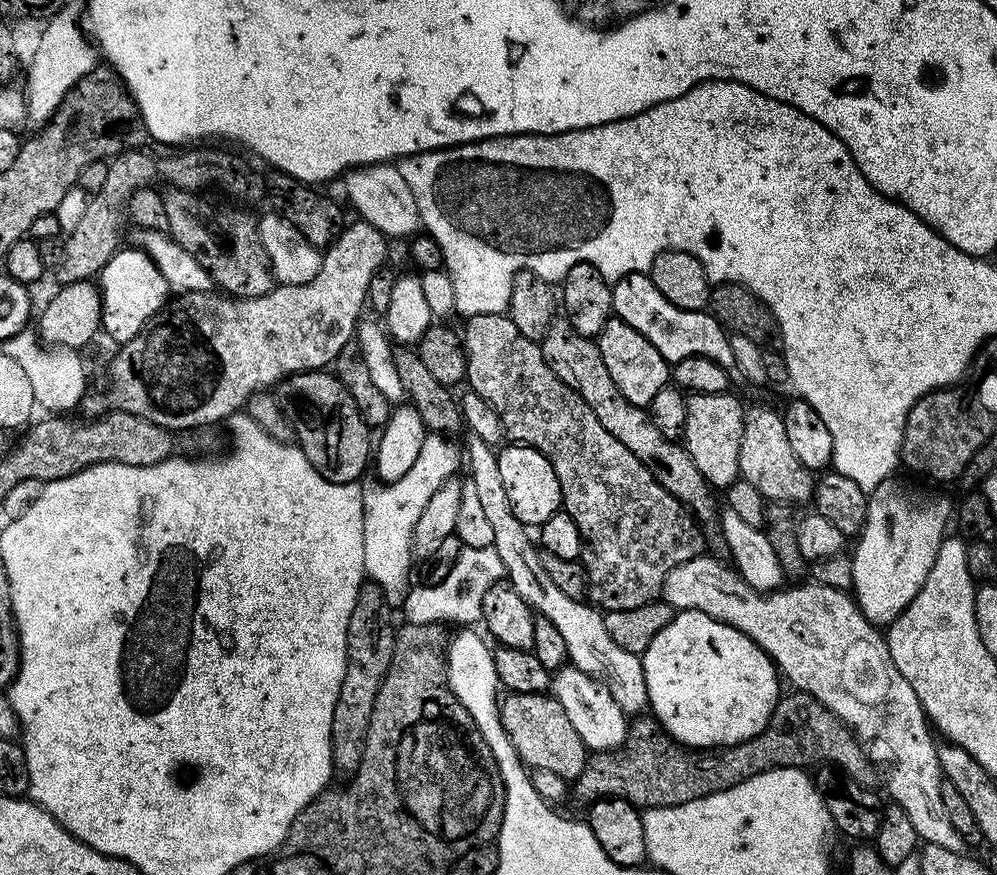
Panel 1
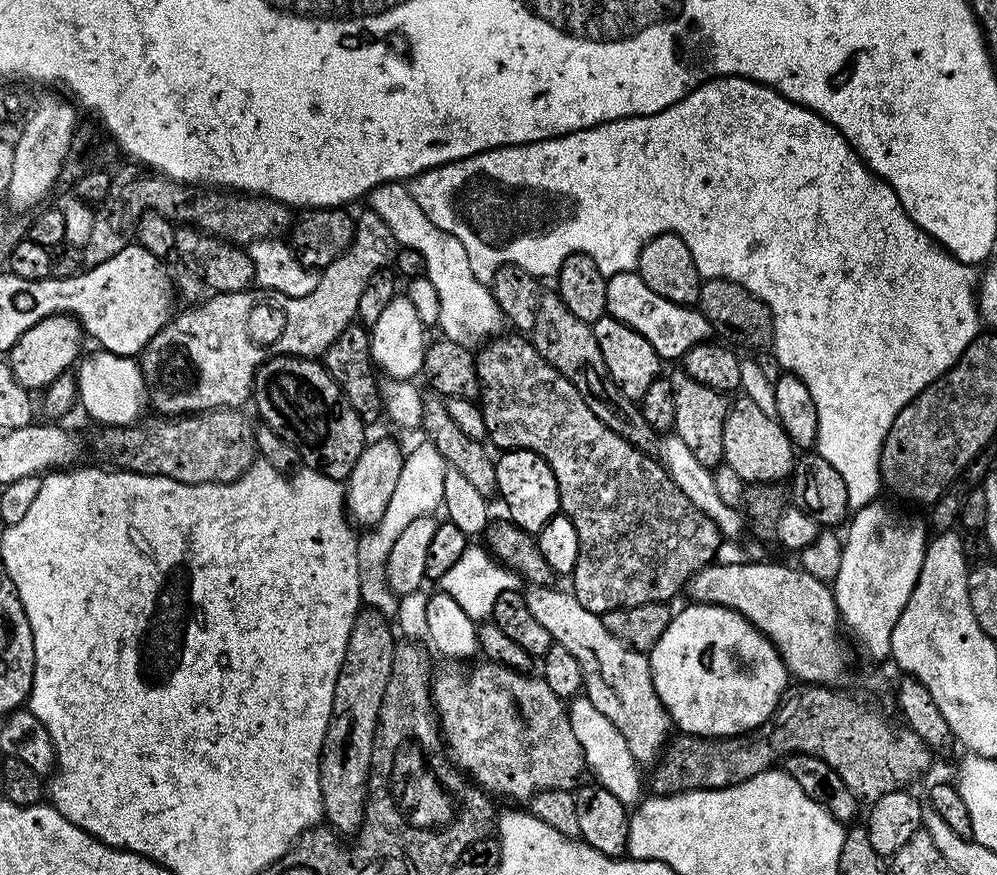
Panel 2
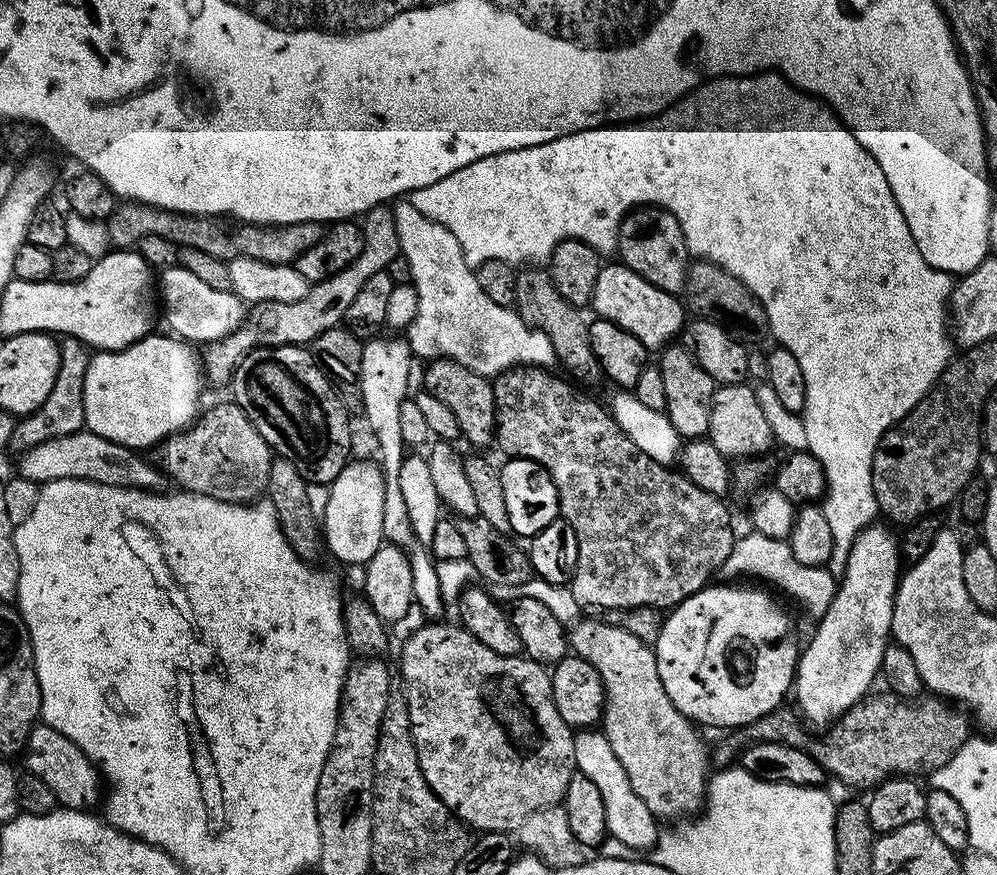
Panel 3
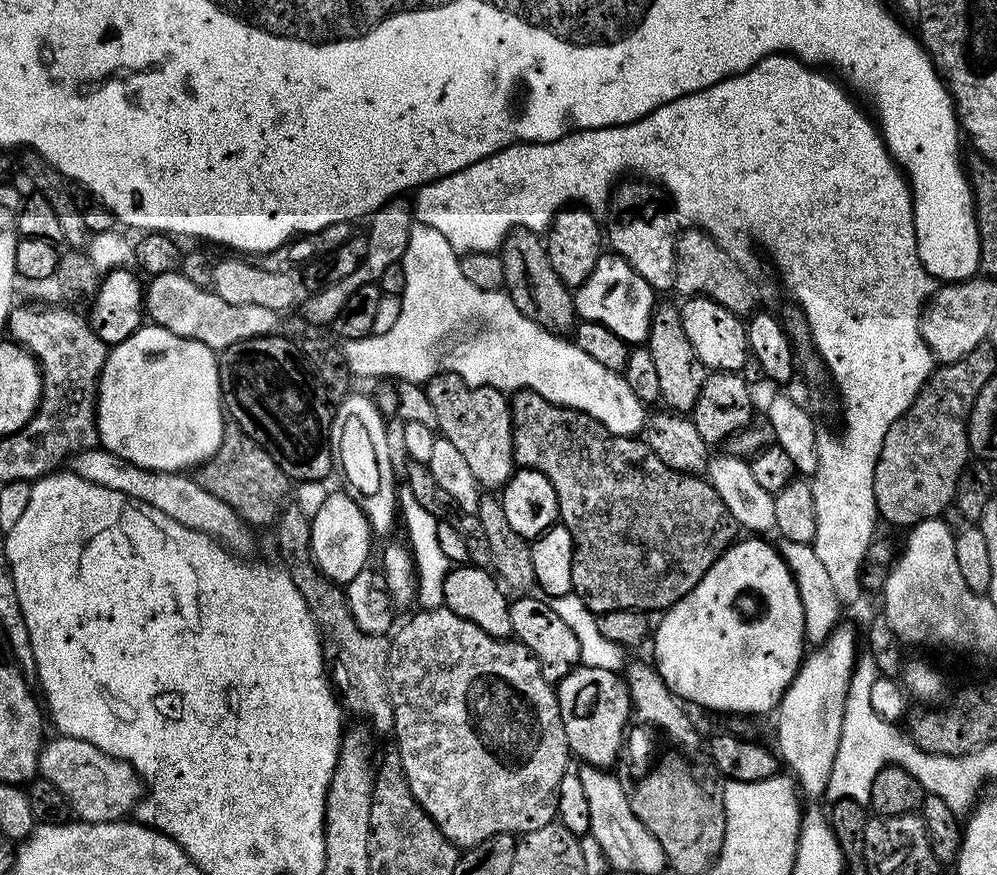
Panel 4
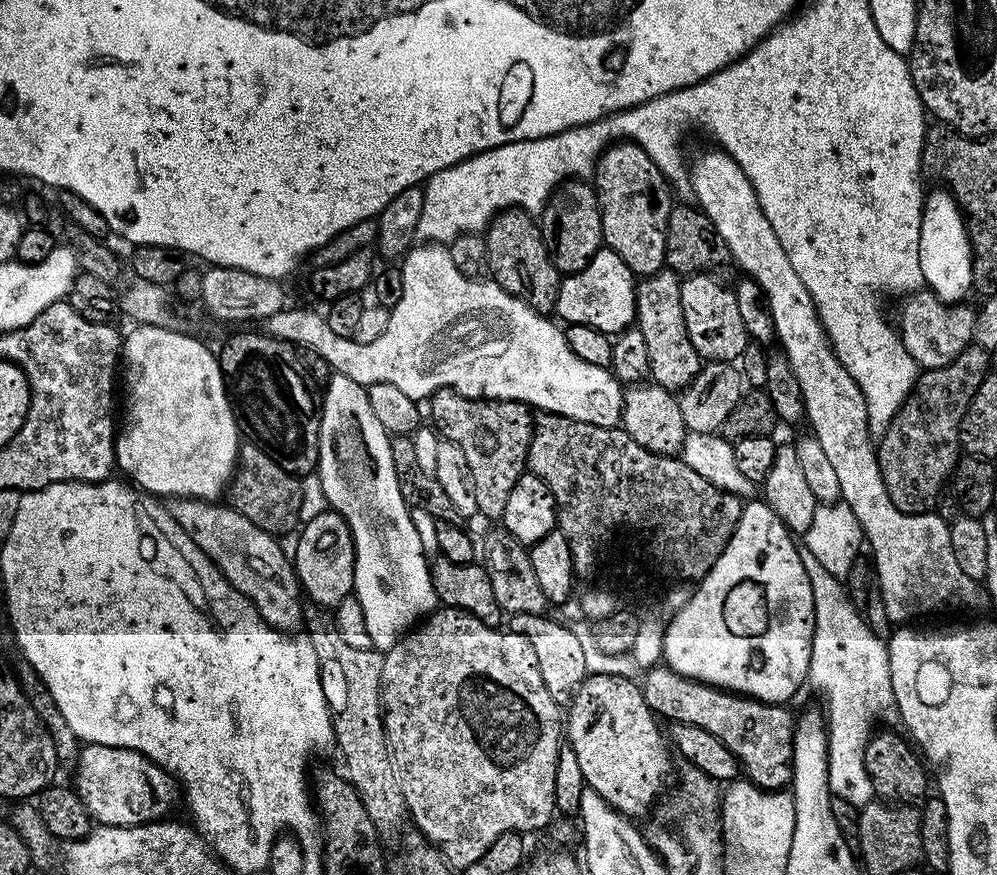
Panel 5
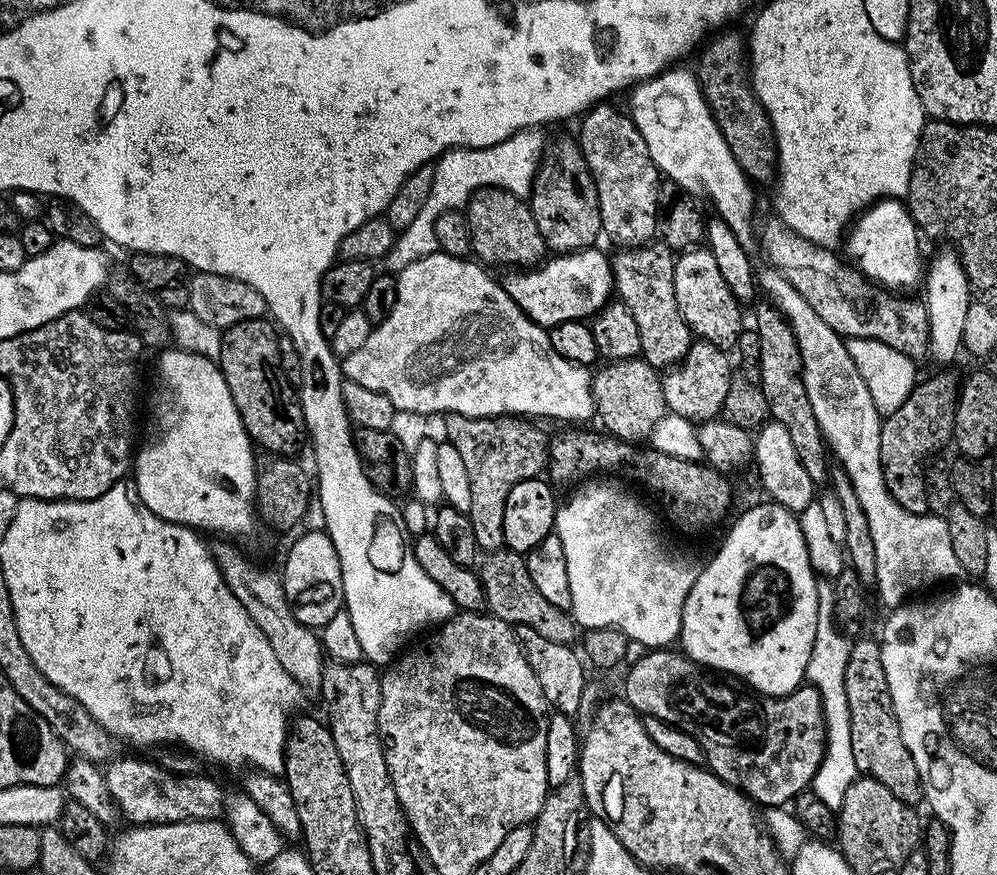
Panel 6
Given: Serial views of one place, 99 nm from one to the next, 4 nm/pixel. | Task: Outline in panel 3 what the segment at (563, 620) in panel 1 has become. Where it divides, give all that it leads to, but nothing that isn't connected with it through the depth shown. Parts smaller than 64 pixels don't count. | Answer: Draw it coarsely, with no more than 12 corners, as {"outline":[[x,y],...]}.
{"outline":[[596,620],[570,632],[604,683],[602,731],[653,816],[701,811],[710,748],[656,653]]}

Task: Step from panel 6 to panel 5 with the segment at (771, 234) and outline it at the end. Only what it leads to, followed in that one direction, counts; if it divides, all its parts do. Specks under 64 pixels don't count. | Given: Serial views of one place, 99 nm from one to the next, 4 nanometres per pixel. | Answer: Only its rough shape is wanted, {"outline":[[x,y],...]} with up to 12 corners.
{"outline":[[903,297],[900,341],[921,369],[973,343],[975,307]]}

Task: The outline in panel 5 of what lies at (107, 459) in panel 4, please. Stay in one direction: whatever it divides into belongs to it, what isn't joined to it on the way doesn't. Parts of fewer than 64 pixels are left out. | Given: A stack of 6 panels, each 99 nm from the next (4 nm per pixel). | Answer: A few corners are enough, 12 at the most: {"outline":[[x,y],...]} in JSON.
{"outline":[[172,498],[178,526],[260,617],[302,624],[281,541],[224,502]]}

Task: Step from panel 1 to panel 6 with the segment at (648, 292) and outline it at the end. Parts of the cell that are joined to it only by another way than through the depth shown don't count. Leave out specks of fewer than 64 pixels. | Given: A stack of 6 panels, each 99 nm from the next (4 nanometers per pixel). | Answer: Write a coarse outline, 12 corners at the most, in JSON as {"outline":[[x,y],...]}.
{"outline":[[599,247],[503,277],[545,330],[587,321],[614,296]]}

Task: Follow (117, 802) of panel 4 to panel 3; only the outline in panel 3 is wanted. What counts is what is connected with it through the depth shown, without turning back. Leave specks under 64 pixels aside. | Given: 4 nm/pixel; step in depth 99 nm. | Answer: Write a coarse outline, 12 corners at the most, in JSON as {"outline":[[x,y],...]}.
{"outline":[[38,722],[23,767],[61,807],[93,809],[100,769],[78,745]]}

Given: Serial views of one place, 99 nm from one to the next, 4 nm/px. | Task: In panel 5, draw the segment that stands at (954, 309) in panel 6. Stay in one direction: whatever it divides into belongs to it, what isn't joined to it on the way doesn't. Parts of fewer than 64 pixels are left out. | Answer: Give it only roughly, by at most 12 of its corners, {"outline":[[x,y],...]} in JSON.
{"outline":[[947,190],[927,193],[918,262],[927,291],[973,291],[972,243]]}

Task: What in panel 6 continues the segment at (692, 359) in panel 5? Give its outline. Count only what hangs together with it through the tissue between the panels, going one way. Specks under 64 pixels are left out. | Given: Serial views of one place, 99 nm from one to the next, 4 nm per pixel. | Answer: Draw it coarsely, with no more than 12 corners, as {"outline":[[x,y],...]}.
{"outline":[[663,242],[611,257],[642,359],[675,368],[694,343]]}

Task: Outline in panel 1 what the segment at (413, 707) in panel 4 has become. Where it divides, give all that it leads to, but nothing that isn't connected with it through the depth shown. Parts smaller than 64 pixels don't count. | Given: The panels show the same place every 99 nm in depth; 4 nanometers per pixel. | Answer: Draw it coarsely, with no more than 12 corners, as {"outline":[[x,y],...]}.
{"outline":[[539,692],[503,697],[500,716],[529,769],[580,777],[590,750]]}

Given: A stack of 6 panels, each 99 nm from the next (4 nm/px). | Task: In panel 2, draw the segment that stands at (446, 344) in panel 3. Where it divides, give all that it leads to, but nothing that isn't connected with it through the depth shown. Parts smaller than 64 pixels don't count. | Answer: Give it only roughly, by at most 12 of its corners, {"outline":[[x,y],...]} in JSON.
{"outline":[[407,183],[370,211],[422,254],[443,339],[476,350],[505,331],[462,242],[438,230]]}

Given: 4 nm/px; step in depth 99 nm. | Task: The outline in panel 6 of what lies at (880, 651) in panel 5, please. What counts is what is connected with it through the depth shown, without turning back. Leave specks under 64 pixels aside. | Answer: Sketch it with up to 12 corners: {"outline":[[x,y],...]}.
{"outline":[[820,578],[806,673],[822,698],[826,750],[810,789],[838,806],[858,779],[832,580]]}

